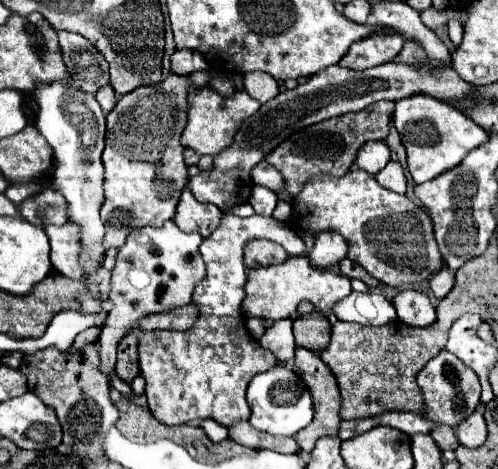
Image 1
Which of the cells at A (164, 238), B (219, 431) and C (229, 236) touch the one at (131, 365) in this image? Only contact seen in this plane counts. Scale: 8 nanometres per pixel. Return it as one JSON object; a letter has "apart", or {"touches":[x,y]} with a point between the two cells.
{"A":{"touches":[116,352]},"B":"apart","C":{"touches":[137,357]}}

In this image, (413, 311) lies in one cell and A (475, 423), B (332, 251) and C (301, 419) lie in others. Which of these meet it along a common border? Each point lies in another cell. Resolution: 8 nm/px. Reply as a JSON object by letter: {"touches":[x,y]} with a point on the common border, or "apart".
{"A":"apart","B":"apart","C":"apart"}

